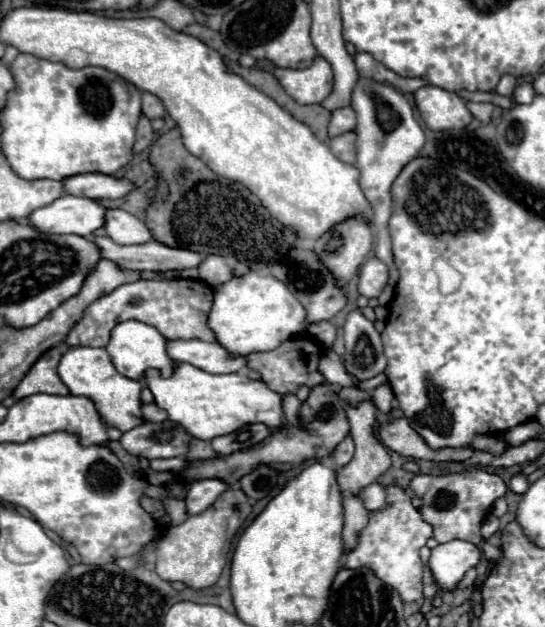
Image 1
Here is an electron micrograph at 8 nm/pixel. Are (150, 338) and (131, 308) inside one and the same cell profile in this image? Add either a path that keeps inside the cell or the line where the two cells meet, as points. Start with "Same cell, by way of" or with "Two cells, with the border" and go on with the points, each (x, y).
Two cells, with the border (106, 348), (110, 342), (112, 329), (118, 323), (129, 320), (140, 321), (140, 323), (146, 323), (146, 325), (155, 327), (168, 340)

